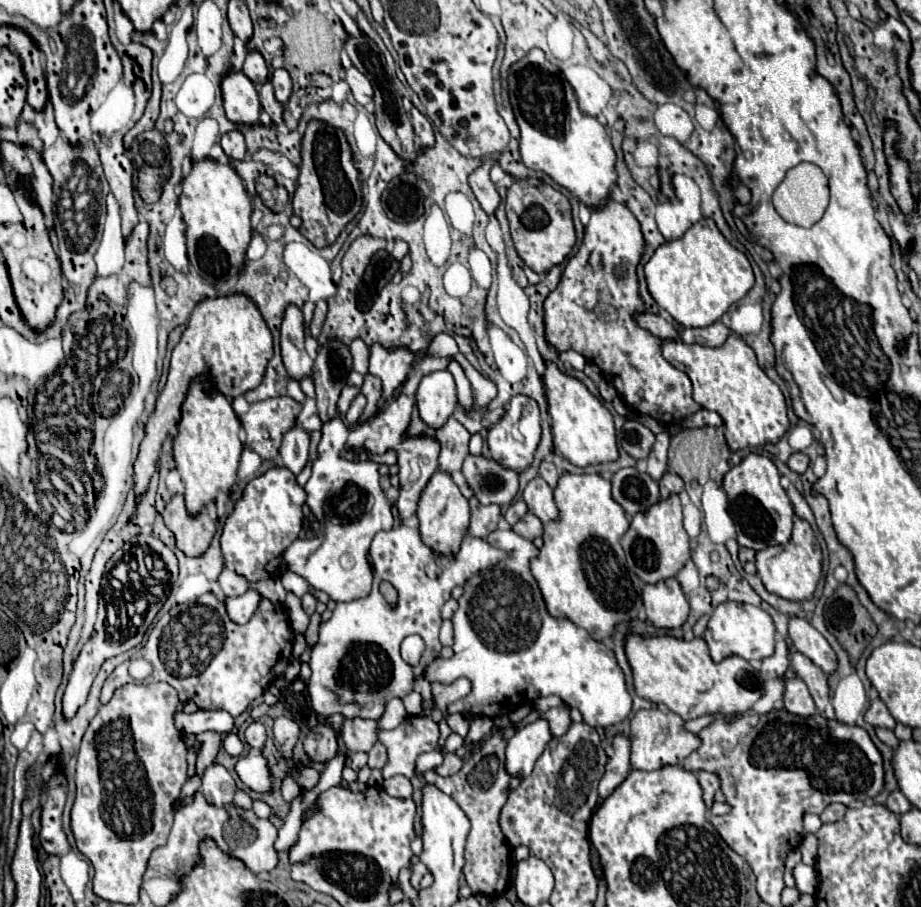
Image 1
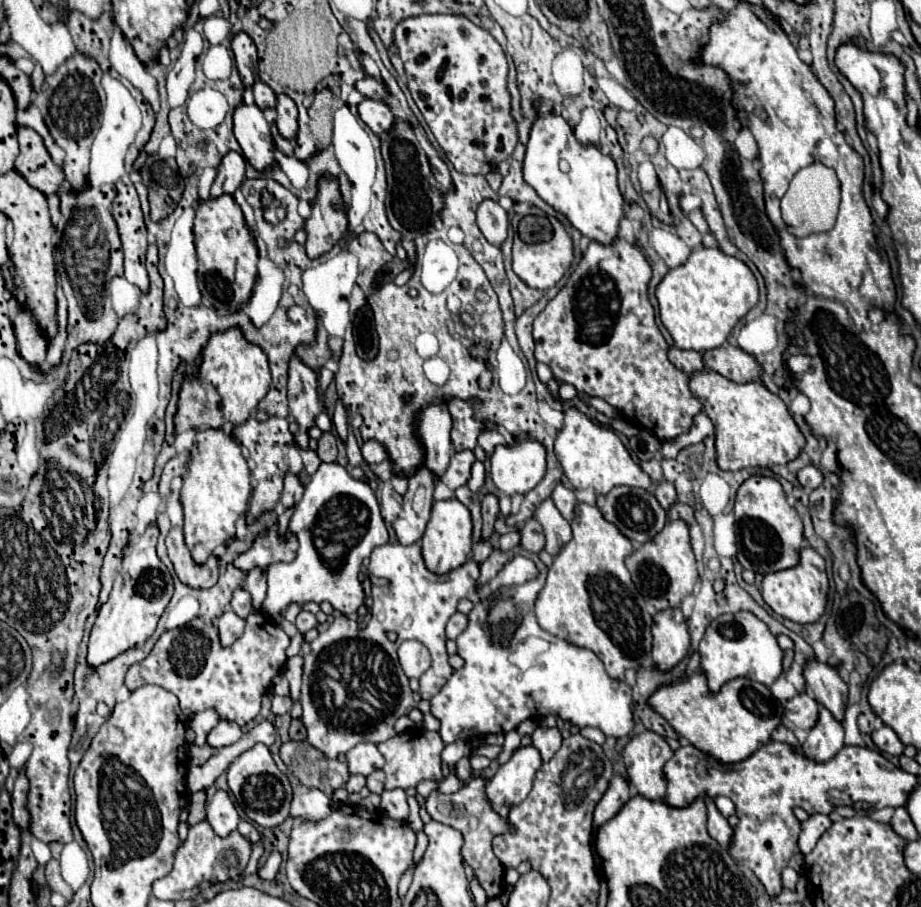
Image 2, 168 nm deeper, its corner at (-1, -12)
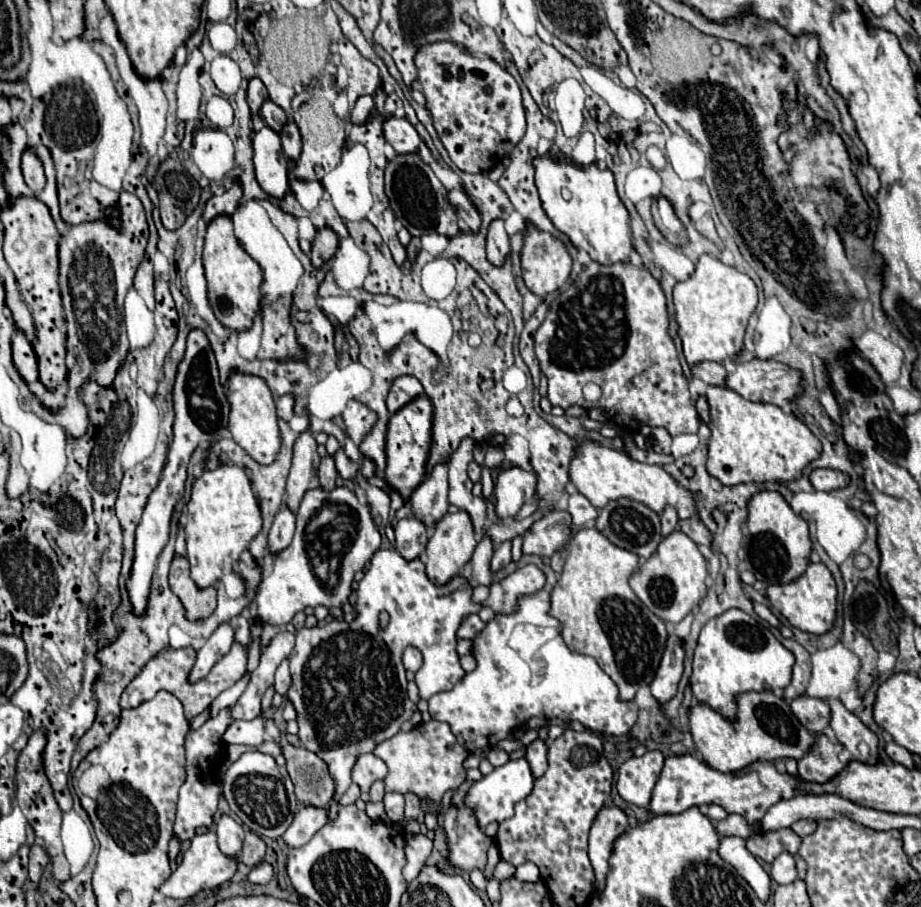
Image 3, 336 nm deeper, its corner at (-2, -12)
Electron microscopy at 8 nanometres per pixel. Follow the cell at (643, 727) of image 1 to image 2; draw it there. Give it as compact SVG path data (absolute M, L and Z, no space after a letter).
M651 730L637 734L625 746L623 760L629 782L647 800L661 800L665 796L663 766L671 756L673 750L667 746L667 742Z

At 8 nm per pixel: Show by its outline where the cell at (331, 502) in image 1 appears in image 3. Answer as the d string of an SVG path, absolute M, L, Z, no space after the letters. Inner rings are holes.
M318 486L308 490L296 514L296 532L290 546L276 554L272 572L260 584L260 592L256 596L258 618L268 624L284 626L296 612L308 606L340 608L348 604L354 574L370 562L374 552L380 548L380 542L382 536L374 524L370 506L362 504L348 486L336 486L334 490ZM332 542L342 542L342 550L336 556L328 556L328 546ZM324 558L330 562L328 576L318 576L316 570Z

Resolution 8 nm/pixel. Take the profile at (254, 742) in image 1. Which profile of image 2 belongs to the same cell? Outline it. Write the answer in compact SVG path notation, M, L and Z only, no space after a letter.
M255 744L251 750L243 752L239 758L233 760L233 764L227 770L227 784L233 792L237 804L243 808L245 816L263 826L263 828L275 828L285 822L289 816L289 804L293 798L293 788L289 778L277 768L269 748L265 744Z

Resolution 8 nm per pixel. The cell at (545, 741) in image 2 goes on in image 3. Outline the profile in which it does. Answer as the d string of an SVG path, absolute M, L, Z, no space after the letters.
M536 738L528 748L526 748L526 760L530 762L530 768L532 768L532 774L534 778L540 778L546 768L548 768L548 762L546 762L546 754L548 754L548 746L542 738Z

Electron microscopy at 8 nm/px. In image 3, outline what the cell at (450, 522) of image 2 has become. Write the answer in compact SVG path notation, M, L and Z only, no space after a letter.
M458 510L454 514L448 512L446 516L442 516L442 520L436 522L434 534L426 546L426 560L424 562L426 562L428 578L436 584L446 584L450 578L460 574L462 566L470 560L474 548L476 548L476 540L474 540L472 520L470 520L468 512L464 512L464 510Z

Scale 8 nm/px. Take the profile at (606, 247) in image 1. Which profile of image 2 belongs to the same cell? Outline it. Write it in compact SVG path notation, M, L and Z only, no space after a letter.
M617 238L611 246L591 242L569 282L533 322L535 360L547 364L559 384L573 384L577 392L601 398L617 406L615 410L627 422L651 430L659 440L671 440L689 432L701 404L689 390L689 376L677 370L667 358L669 344L655 324L655 310L647 294L649 280L651 266L639 246L627 244L623 238Z

